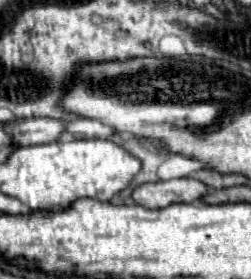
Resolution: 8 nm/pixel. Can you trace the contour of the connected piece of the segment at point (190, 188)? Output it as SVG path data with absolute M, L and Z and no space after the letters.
M170 179L138 185L132 199L146 209L162 209L172 203L194 203L206 193L208 187L196 179Z

